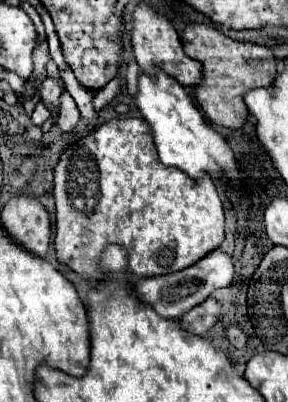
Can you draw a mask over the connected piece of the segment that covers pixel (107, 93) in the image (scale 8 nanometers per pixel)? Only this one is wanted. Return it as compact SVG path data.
M114 78L114 80L112 80L112 82L108 82L102 90L94 92L94 100L92 100L94 108L96 108L96 110L100 110L100 108L102 108L102 106L106 106L108 102L112 102L112 98L114 98L118 92L120 92L120 80L118 80L118 78Z

